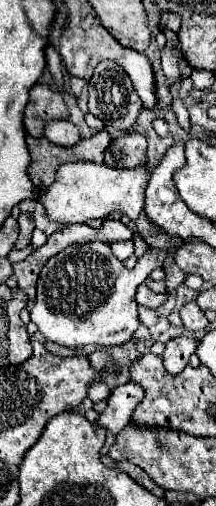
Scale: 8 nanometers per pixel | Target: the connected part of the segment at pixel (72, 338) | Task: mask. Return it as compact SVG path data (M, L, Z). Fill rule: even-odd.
M88 243L86 245L86 255L84 255L84 245L78 247L68 247L66 251L60 251L54 255L42 269L40 279L38 279L38 295L36 295L36 305L30 311L30 319L36 323L38 331L48 339L58 345L76 349L82 345L122 345L132 339L134 331L138 329L138 303L134 299L136 287L146 281L150 271L162 269L168 259L166 249L148 249L146 251L146 261L138 261L132 271L128 271L122 263L116 263L114 267L114 255L110 251L110 245L106 243Z

